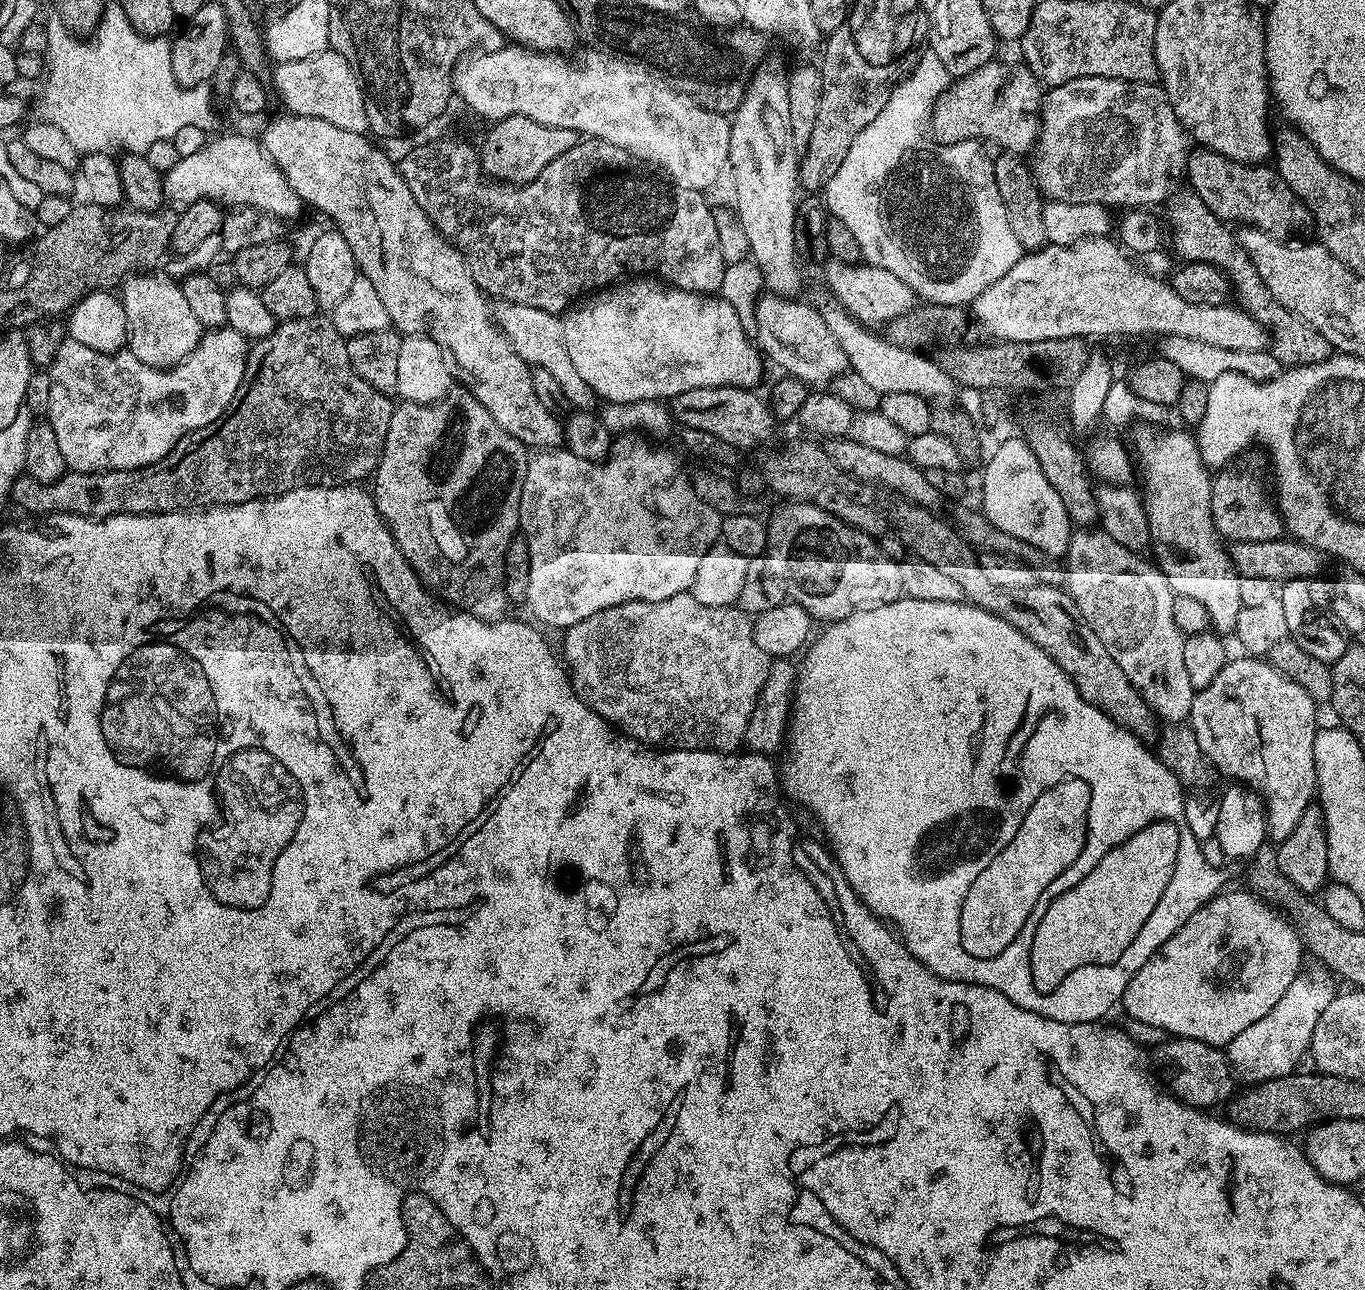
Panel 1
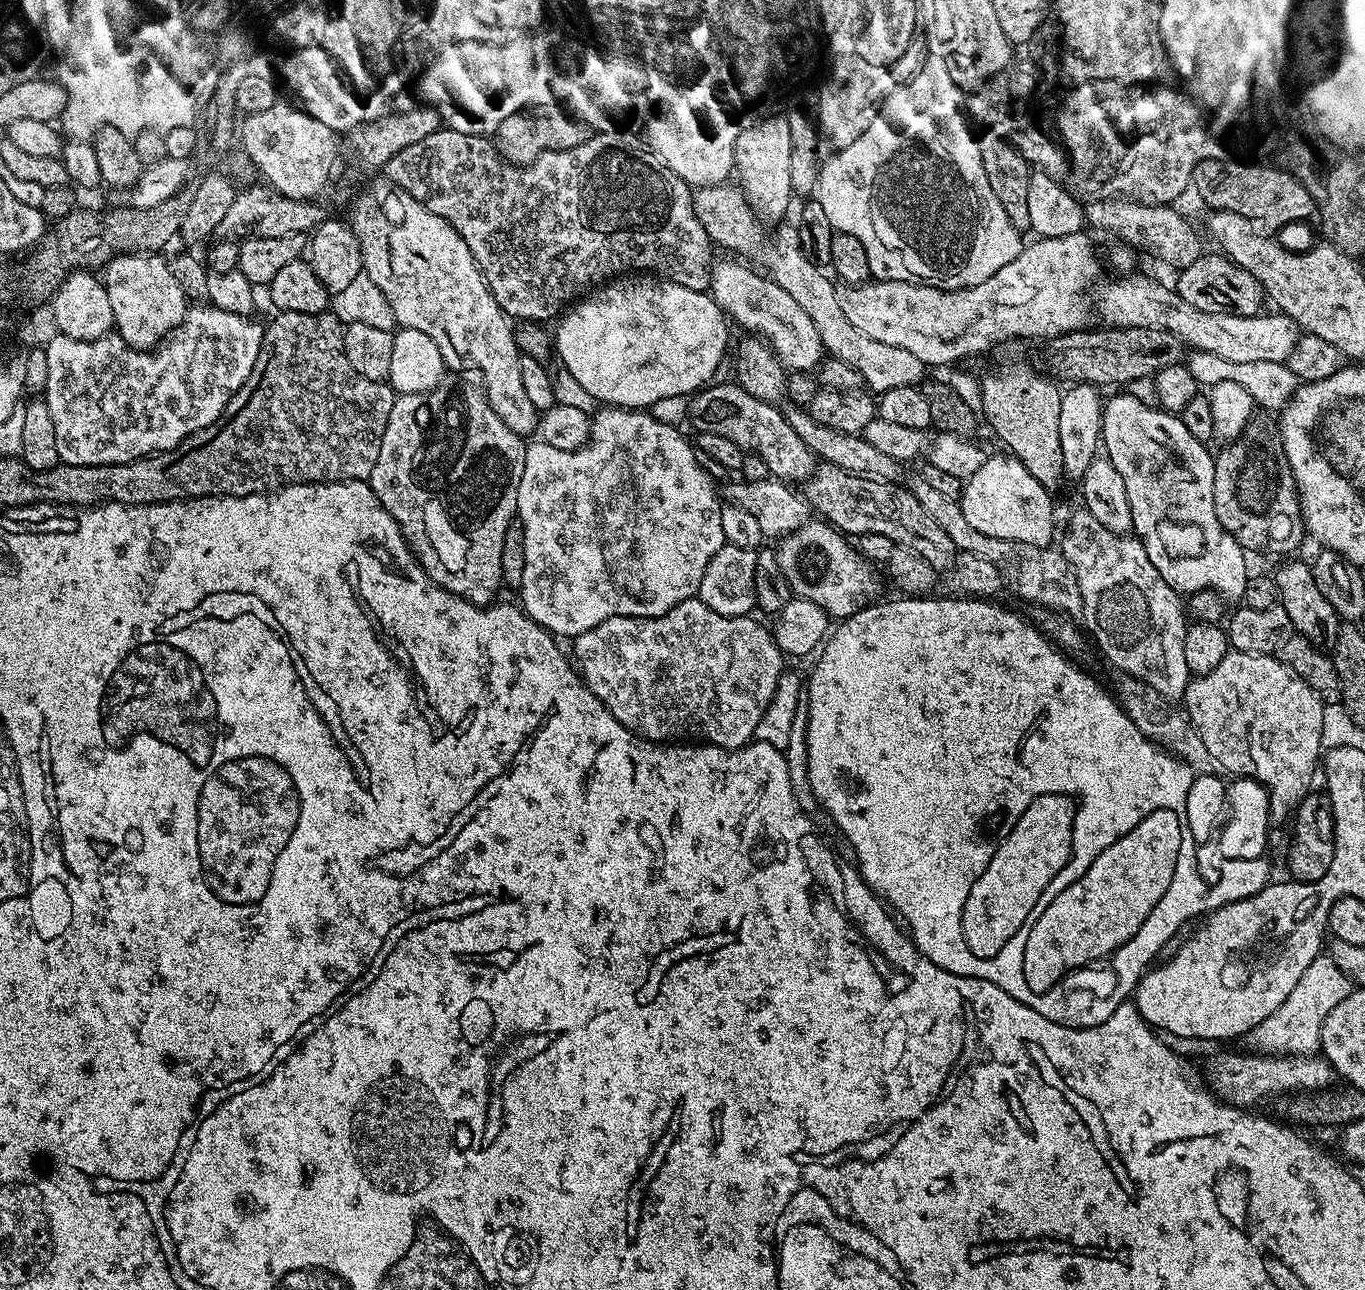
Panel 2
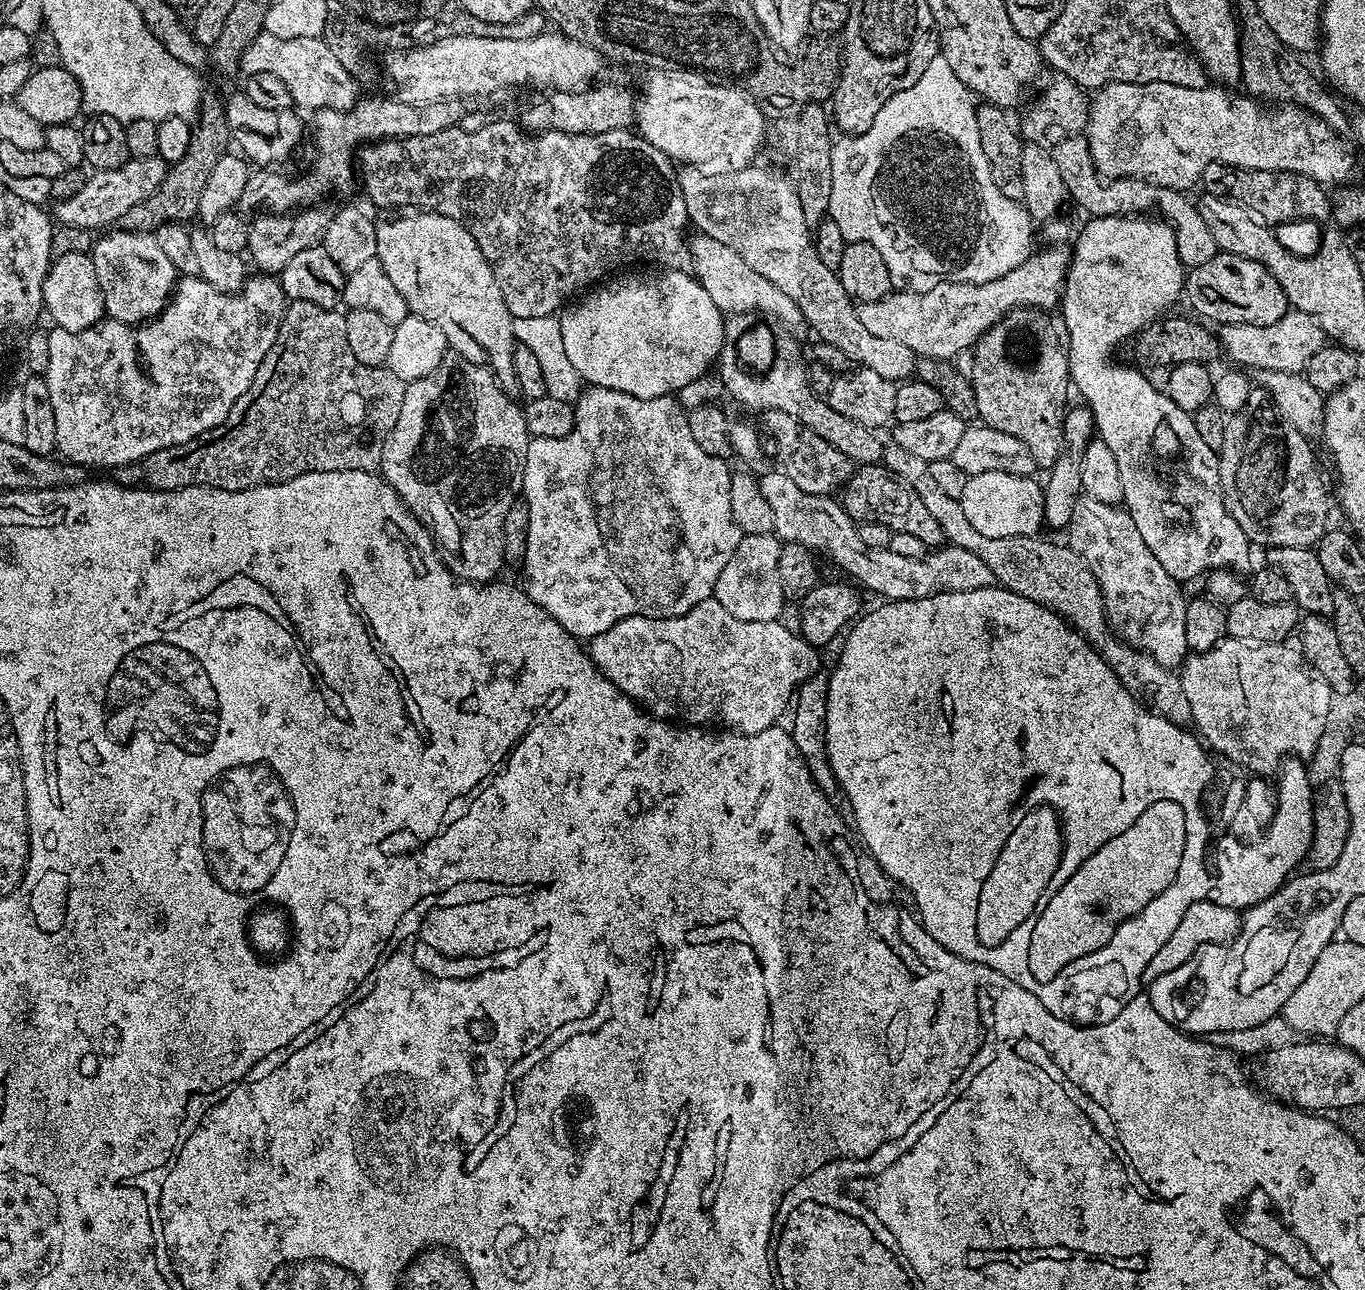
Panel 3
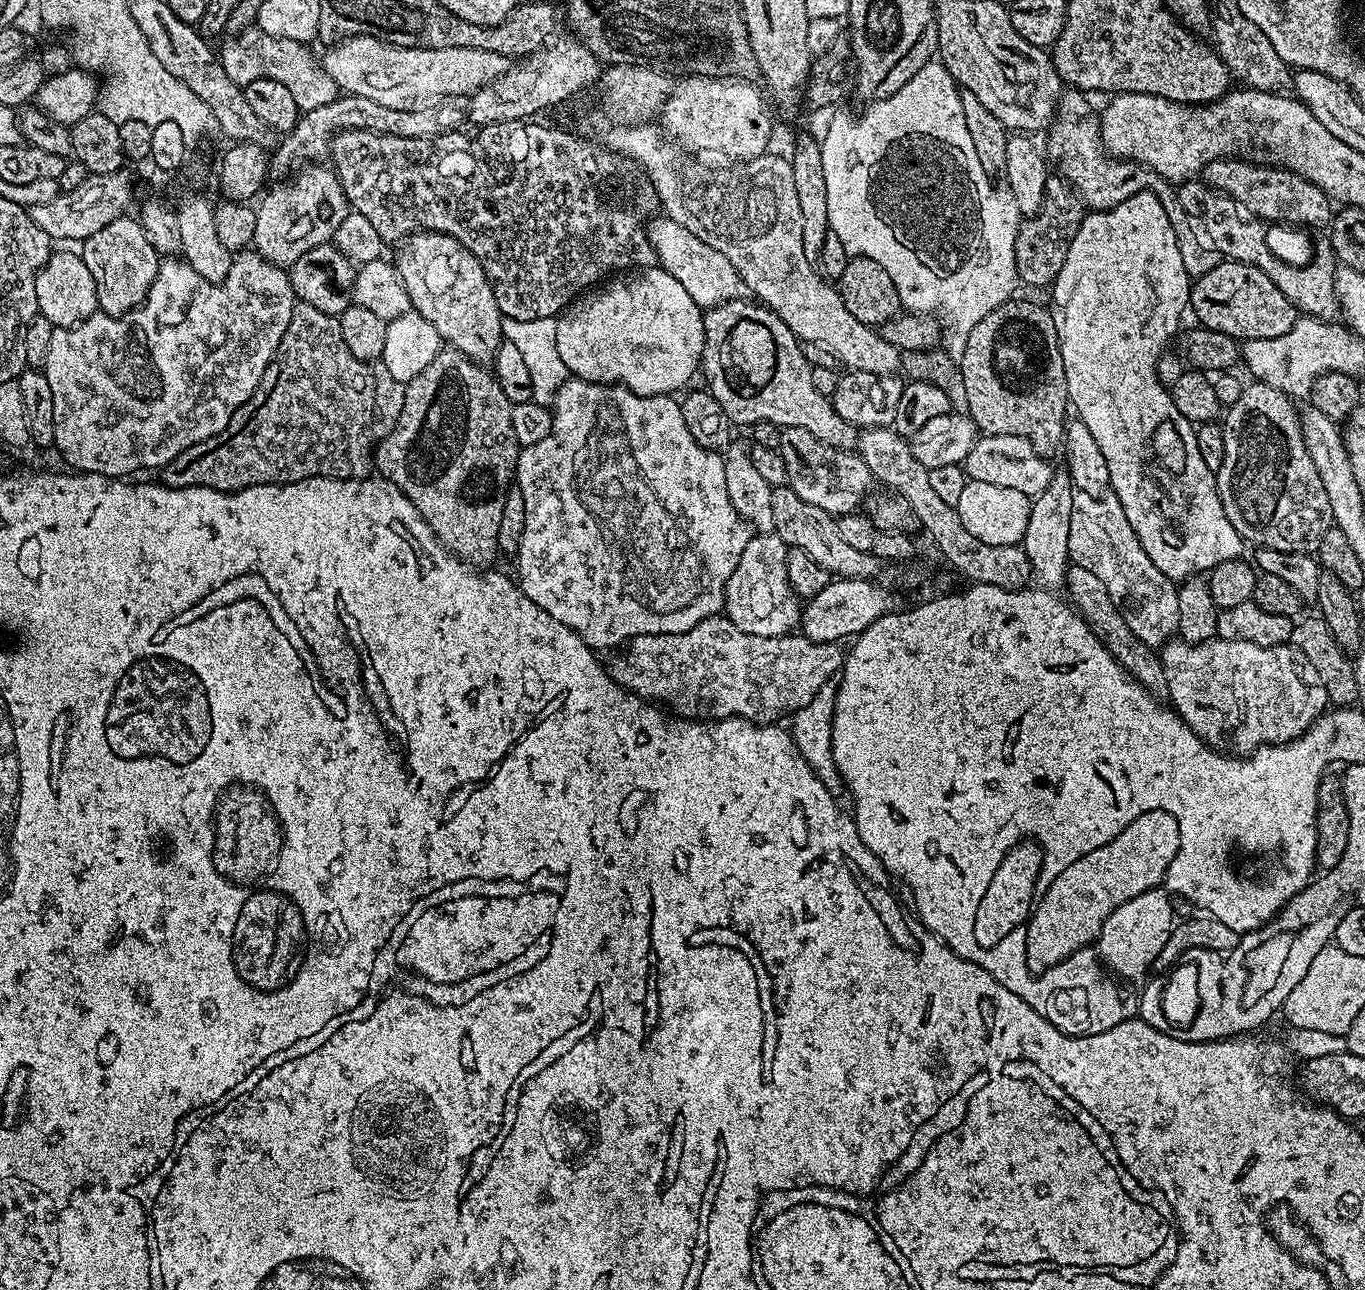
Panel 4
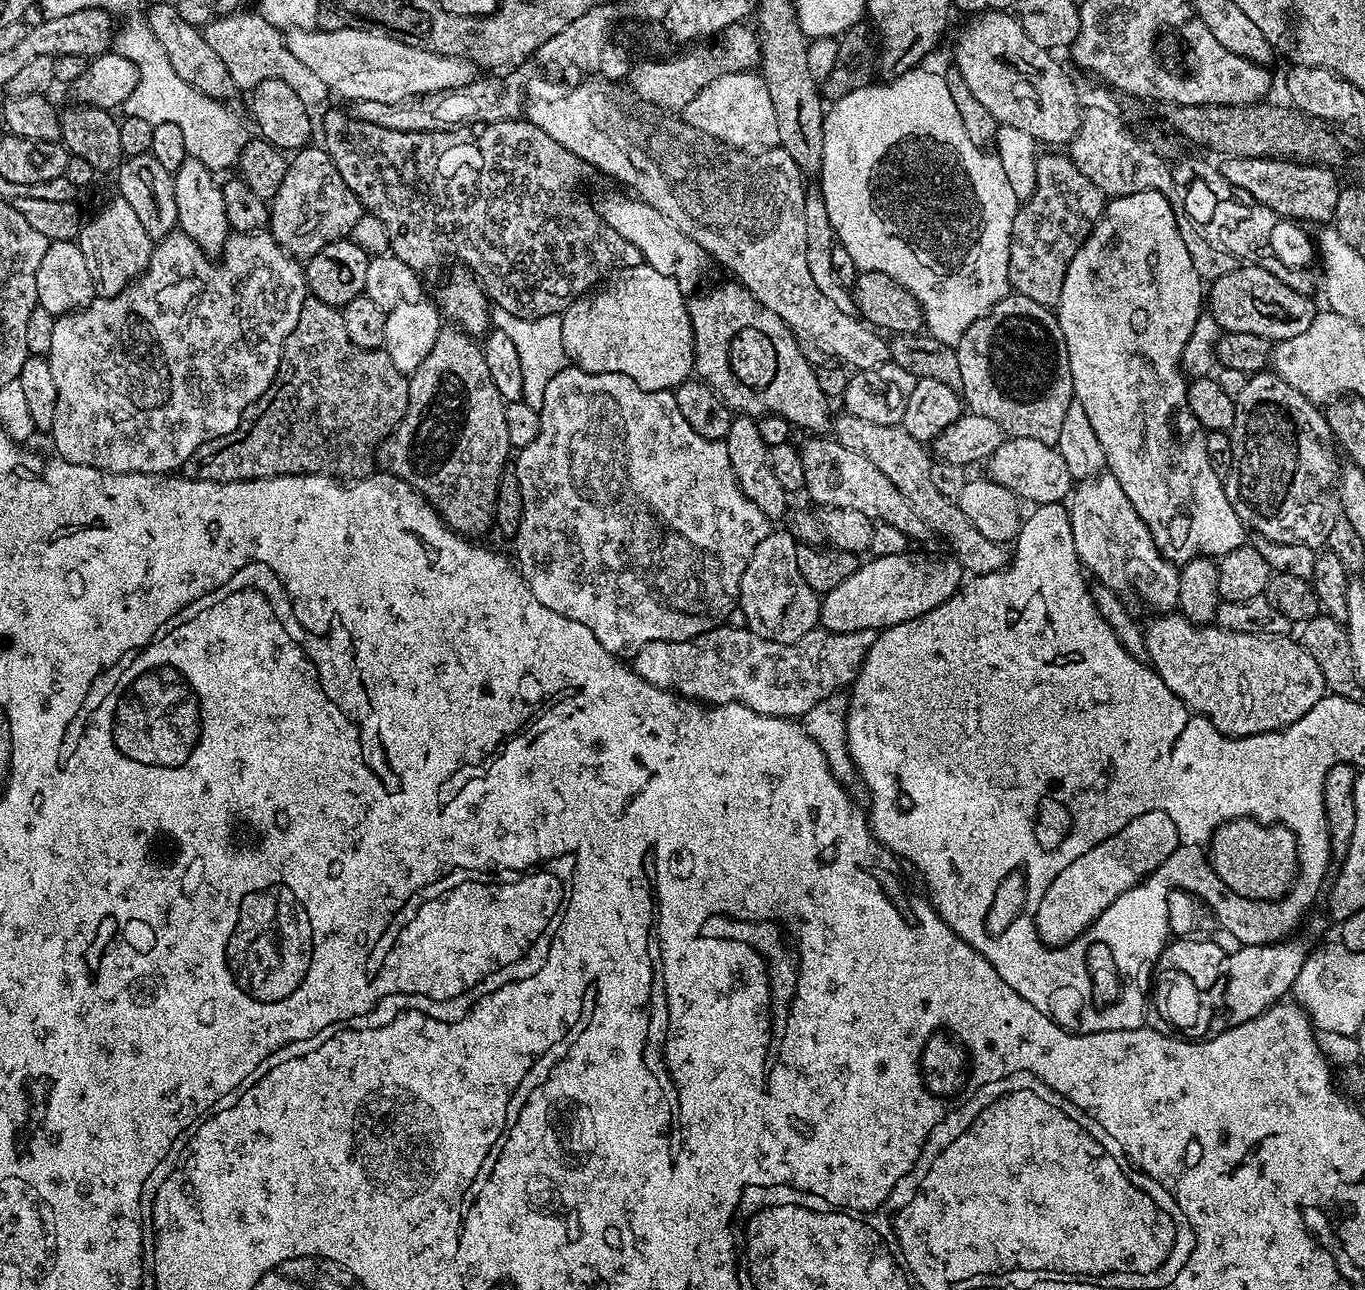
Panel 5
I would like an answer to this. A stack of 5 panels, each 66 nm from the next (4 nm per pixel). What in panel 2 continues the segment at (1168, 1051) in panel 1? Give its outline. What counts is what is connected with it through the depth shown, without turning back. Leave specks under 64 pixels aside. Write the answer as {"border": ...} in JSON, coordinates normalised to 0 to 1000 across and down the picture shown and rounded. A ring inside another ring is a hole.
{"border":[[[894,816],[882,825],[881,840],[886,847],[891,849],[897,856],[905,859],[916,860],[922,853],[929,853],[931,850],[940,851],[944,848],[960,848],[977,843],[976,837],[979,833],[969,818],[963,819],[930,819],[928,817],[915,817],[911,816]]]}

